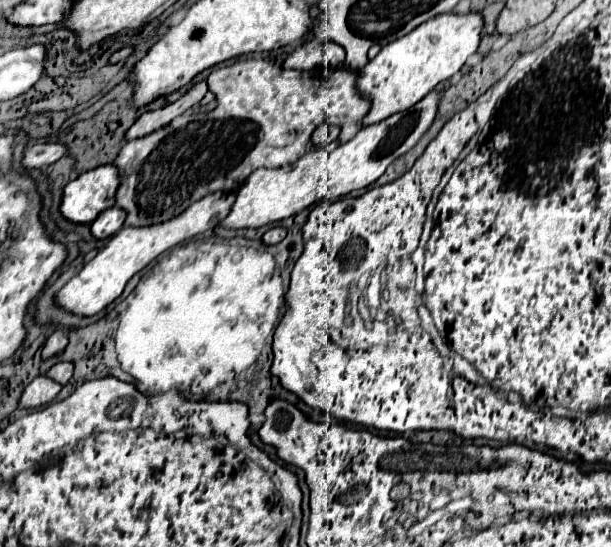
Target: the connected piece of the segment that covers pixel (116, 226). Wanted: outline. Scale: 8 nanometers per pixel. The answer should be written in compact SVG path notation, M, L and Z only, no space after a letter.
M117 206L107 208L107 210L91 224L91 234L93 234L93 238L97 238L97 240L107 240L109 236L113 236L115 232L121 230L123 220L125 220L125 212L123 212L121 208L117 208Z

